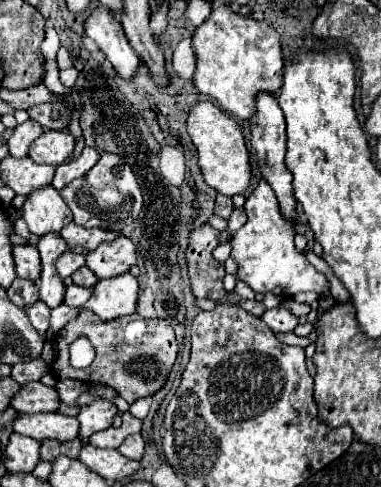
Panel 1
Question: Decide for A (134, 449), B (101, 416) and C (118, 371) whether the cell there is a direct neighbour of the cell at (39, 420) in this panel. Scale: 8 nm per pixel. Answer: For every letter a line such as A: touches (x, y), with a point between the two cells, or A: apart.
A: apart
B: touches (78, 425)
C: apart

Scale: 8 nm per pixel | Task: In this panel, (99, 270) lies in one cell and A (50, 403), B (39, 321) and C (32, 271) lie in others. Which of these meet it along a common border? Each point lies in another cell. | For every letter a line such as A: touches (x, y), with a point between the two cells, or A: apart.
A: apart
B: apart
C: apart

